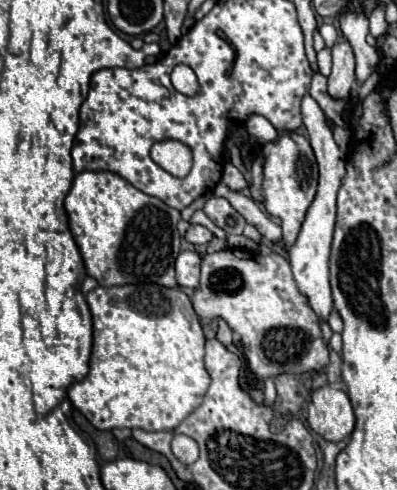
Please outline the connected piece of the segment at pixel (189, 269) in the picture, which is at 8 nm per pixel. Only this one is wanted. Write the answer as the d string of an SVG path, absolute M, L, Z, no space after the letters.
M182 251L176 259L176 281L180 287L196 289L200 281L200 255L194 251Z

